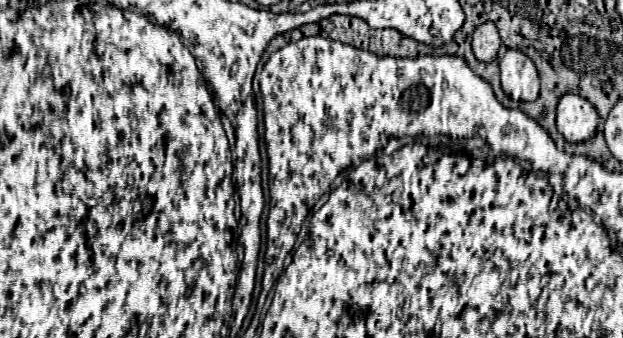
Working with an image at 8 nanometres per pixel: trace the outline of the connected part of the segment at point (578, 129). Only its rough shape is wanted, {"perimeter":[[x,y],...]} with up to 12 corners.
{"perimeter":[[566,93],[556,107],[556,127],[566,141],[596,133],[590,101]]}

